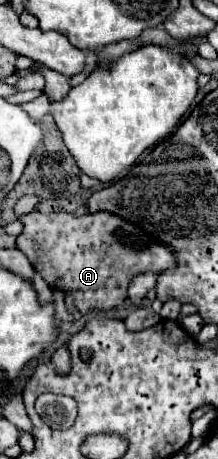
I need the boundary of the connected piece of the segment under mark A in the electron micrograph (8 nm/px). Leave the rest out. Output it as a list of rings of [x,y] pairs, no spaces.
[[[30,212],[18,218],[24,224],[22,234],[16,238],[16,248],[26,254],[30,264],[36,272],[46,280],[46,284],[52,290],[62,290],[66,294],[74,296],[74,306],[80,314],[88,314],[92,310],[96,312],[108,312],[116,306],[120,306],[126,298],[126,290],[130,280],[140,272],[164,272],[174,268],[174,254],[168,246],[162,246],[154,242],[150,236],[140,232],[134,224],[124,222],[116,218],[110,212],[96,212],[86,214],[82,218],[76,218],[68,212],[58,214],[42,214],[42,212]]]

